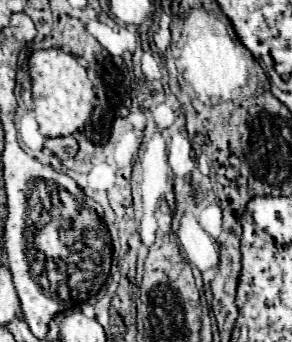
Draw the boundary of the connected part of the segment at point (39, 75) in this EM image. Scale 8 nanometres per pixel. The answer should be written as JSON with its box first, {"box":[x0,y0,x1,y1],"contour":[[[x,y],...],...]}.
{"box":[28,49,94,137],"contour":[[[40,49],[32,51],[28,71],[32,79],[34,113],[40,133],[44,137],[62,137],[82,131],[86,119],[92,113],[94,93],[86,69],[80,65],[80,61],[62,49]]]}

